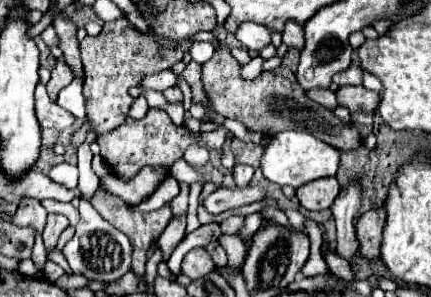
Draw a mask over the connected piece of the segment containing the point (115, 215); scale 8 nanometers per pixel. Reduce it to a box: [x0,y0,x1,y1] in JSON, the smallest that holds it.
[91,185,173,273]

